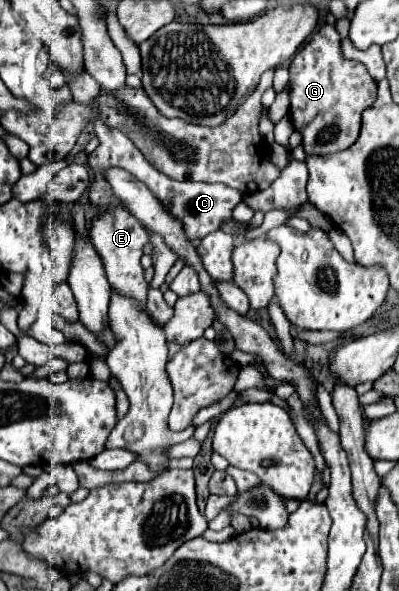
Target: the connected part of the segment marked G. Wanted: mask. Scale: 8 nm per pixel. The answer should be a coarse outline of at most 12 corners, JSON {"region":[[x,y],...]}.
{"region":[[321,25],[289,65],[307,155],[353,145],[377,99]]}

